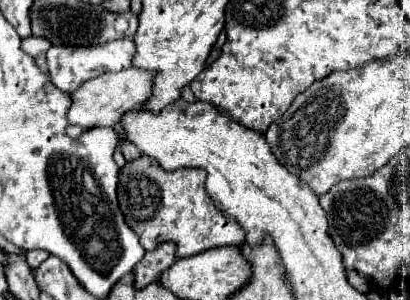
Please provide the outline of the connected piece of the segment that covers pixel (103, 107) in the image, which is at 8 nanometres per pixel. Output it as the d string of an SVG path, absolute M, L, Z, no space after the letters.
M121 70L121 72L109 72L103 76L97 76L85 84L81 84L73 94L73 104L67 112L69 124L81 126L85 130L89 128L99 128L99 126L109 126L113 128L119 124L119 118L129 112L135 104L145 102L151 96L151 84L153 84L153 74L145 70Z

